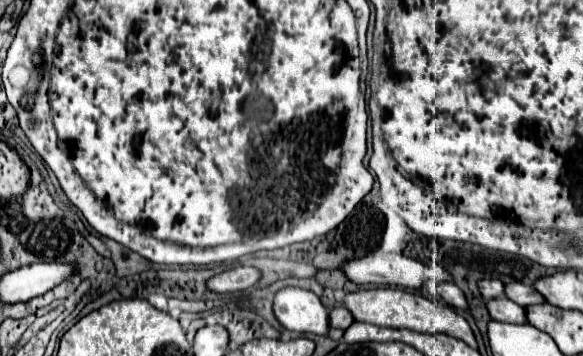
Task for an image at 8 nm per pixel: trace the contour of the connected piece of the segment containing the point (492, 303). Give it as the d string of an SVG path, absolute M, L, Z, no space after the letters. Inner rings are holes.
M506 296L488 300L488 302L486 302L486 308L488 308L488 314L490 314L492 320L512 322L512 324L522 324L522 322L526 322L524 308L518 306L516 302L512 302L512 300L506 298Z

